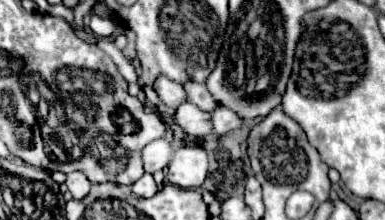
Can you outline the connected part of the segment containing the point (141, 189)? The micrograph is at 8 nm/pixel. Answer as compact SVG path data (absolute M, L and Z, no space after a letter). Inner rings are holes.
M144 174L138 182L132 184L132 192L140 198L152 198L156 192L158 192L158 186L152 178L152 174Z

